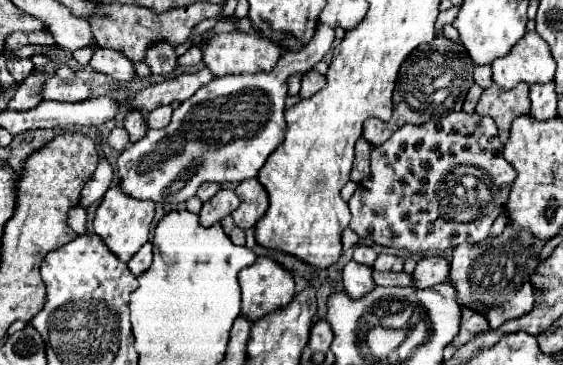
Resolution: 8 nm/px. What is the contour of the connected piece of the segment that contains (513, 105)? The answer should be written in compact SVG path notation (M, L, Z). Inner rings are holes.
M496 85L484 89L476 113L488 115L498 125L498 137L502 143L506 143L510 125L516 117L530 113L530 97L528 97L528 85L516 85L510 91L502 91Z

